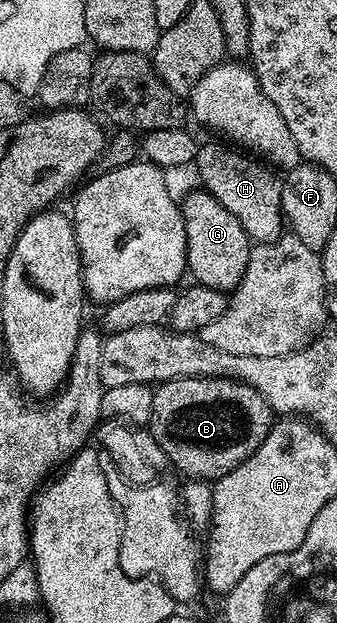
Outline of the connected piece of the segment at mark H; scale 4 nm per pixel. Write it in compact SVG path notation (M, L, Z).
M222 141L215 142L201 144L194 160L194 168L198 171L203 189L236 215L253 242L272 241L281 236L284 227L281 176L235 146Z

